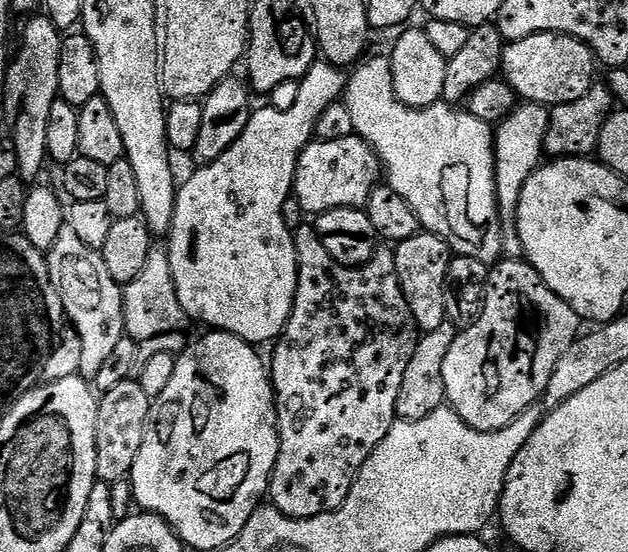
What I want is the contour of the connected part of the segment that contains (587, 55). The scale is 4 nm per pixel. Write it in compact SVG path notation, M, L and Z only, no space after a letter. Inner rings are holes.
M541 32L509 41L503 47L501 75L523 101L545 104L552 109L564 102L576 102L576 98L588 94L590 87L596 83L594 64L596 57L592 49L575 36Z

